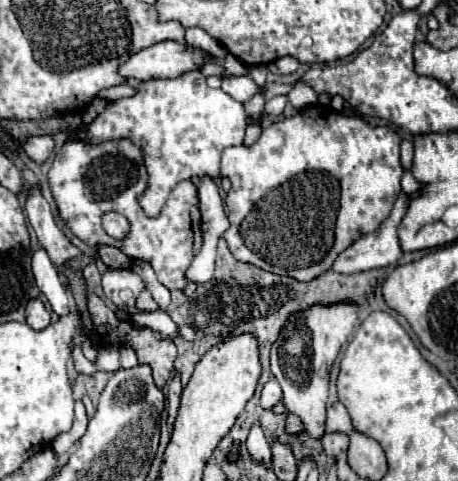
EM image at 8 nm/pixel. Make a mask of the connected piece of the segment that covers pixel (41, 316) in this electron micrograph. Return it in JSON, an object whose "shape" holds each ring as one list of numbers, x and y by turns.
{"shape":[[39,299,29,301,27,311,25,311,25,317,27,317,27,323,29,323,35,331,41,331,41,329,45,329,45,327,51,323,49,311,45,309,45,305,43,305]]}

